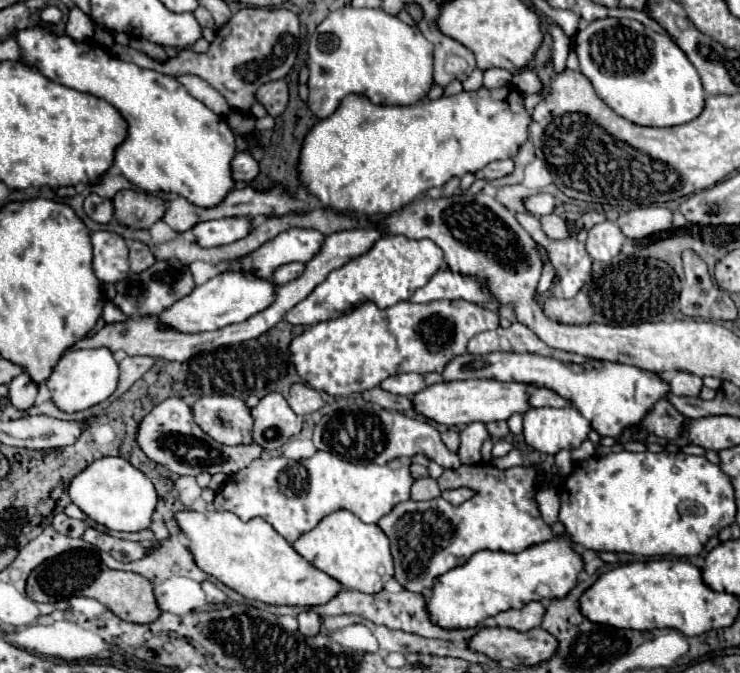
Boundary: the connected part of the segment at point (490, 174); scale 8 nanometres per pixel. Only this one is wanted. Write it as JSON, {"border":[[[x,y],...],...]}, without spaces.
{"border":[[[505,159],[505,161],[493,161],[489,165],[485,165],[481,171],[475,173],[475,177],[483,177],[483,179],[497,179],[503,177],[507,173],[513,171],[513,161]]]}

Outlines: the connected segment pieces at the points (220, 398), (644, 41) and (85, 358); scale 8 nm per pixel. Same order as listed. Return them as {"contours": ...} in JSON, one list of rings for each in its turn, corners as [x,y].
{"contours":[[[[207,395],[193,405],[195,423],[223,445],[249,445],[251,409],[231,395]]],[[[595,19],[575,35],[575,53],[579,57],[581,73],[593,83],[595,93],[623,119],[647,127],[673,127],[693,121],[701,115],[705,105],[705,91],[701,79],[687,59],[687,55],[667,35],[659,35],[635,19]]],[[[107,347],[77,349],[61,355],[57,365],[53,367],[53,373],[47,379],[47,389],[51,391],[53,403],[61,411],[75,413],[105,401],[117,389],[117,377],[119,377],[119,369],[113,359],[113,353]]]]}

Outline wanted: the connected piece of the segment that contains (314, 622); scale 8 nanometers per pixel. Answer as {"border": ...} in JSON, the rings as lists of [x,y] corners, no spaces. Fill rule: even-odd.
{"border":[[[303,611],[299,613],[299,631],[305,635],[305,637],[313,637],[319,633],[319,627],[321,627],[321,617],[315,613],[315,611]]]}

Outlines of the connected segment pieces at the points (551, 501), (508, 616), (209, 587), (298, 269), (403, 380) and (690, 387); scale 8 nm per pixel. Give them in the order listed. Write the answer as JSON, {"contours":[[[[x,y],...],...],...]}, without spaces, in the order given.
{"contours":[[[[543,487],[539,493],[537,493],[537,503],[539,503],[539,509],[541,509],[541,515],[543,519],[553,525],[559,517],[559,495],[555,489],[549,489],[549,487]]],[[[531,601],[523,609],[509,609],[495,615],[495,621],[499,627],[509,627],[523,633],[533,627],[539,627],[543,621],[543,615],[545,615],[545,607],[539,601]]],[[[207,581],[207,583],[201,583],[201,585],[203,585],[203,591],[205,591],[209,603],[227,603],[227,595],[221,589],[217,589],[213,583]]],[[[295,261],[295,263],[287,263],[287,265],[281,265],[281,267],[275,269],[273,281],[275,281],[275,285],[279,287],[279,285],[285,285],[285,283],[297,279],[303,271],[305,271],[305,265],[303,265],[303,263],[297,263],[297,261]]],[[[401,373],[401,375],[393,375],[393,377],[387,377],[385,381],[381,381],[381,389],[389,391],[389,393],[395,393],[395,395],[405,395],[405,397],[411,397],[419,391],[423,391],[425,387],[429,385],[435,385],[435,383],[441,383],[441,375],[439,373],[427,373],[427,375],[415,375],[415,373]]],[[[673,371],[669,375],[665,375],[671,391],[675,395],[691,395],[691,397],[697,397],[701,387],[703,387],[703,381],[701,377],[693,375],[693,373],[687,373],[687,371]]]]}

